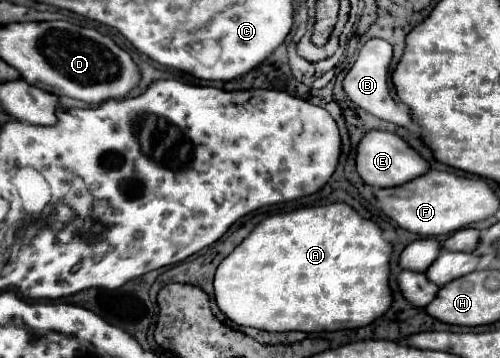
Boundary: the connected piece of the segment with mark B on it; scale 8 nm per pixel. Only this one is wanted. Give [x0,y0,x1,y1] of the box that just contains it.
[342,38,412,128]

